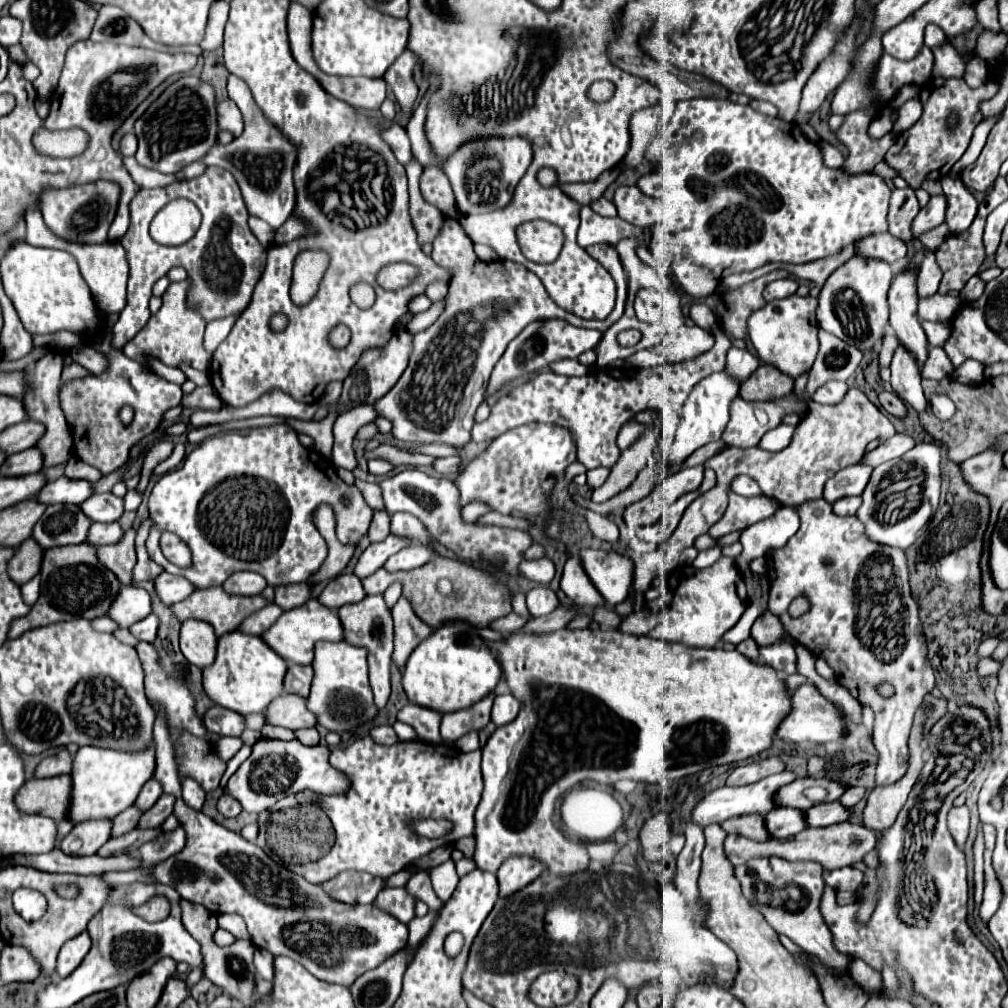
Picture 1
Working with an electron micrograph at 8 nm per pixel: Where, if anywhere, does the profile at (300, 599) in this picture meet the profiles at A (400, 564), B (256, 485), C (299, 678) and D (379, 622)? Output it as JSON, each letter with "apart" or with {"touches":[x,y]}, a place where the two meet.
{"A":"apart","B":{"touches":[292,583]},"C":"apart","D":"apart"}

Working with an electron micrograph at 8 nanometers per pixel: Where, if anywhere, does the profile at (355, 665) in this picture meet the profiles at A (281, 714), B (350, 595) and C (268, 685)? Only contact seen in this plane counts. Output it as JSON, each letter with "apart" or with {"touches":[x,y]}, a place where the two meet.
{"A":{"touches":[311,710]},"B":"apart","C":"apart"}

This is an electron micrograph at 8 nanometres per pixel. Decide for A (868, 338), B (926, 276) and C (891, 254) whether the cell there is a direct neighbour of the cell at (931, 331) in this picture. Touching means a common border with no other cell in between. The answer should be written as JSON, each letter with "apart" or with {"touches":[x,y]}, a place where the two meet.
{"A":"apart","B":"apart","C":"apart"}

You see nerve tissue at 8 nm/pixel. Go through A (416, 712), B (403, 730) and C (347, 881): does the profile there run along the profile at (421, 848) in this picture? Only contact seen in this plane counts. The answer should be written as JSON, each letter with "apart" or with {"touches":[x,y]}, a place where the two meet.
{"A":{"touches":[429,742]},"B":{"touches":[408,740]},"C":{"touches":[355,870]}}

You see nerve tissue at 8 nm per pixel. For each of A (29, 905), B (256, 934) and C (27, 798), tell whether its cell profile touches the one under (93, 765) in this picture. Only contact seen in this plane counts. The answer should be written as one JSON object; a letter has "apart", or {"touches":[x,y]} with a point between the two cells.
{"A":"apart","B":{"touches":[155,758]},"C":{"touches":[71,795]}}

